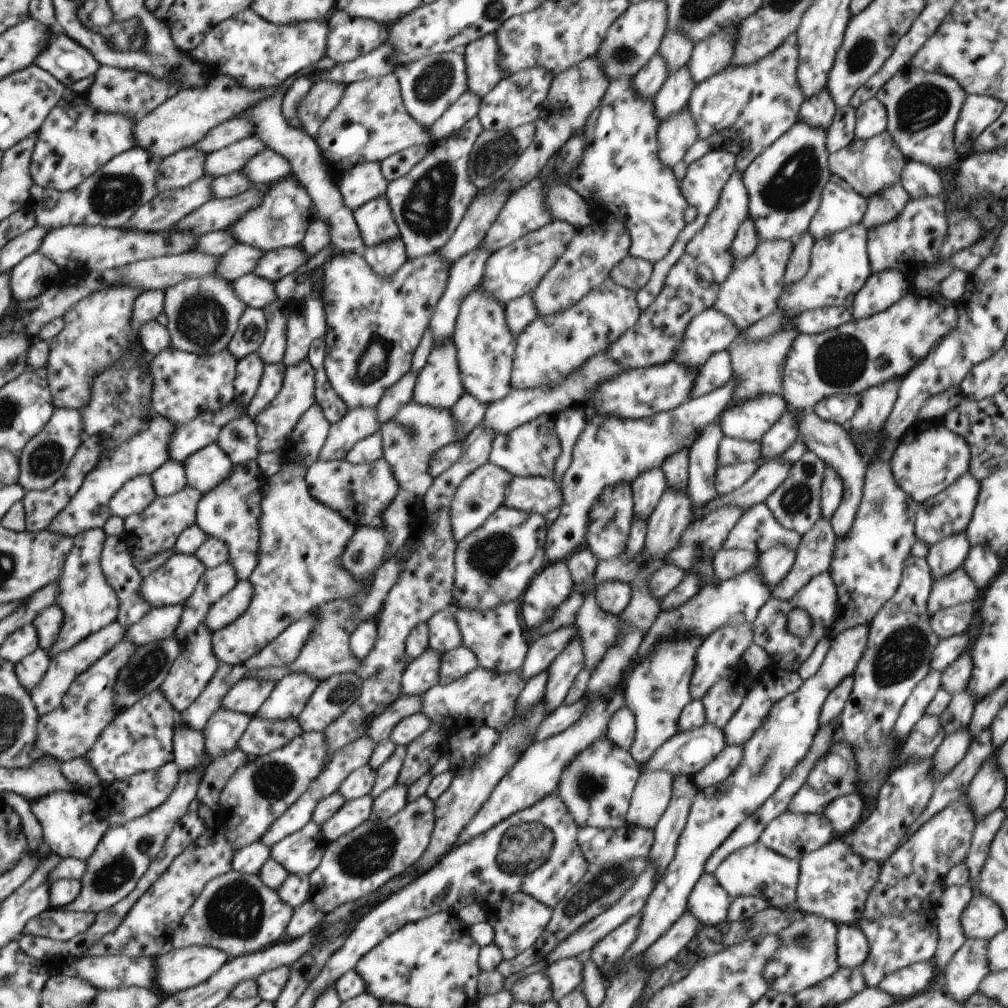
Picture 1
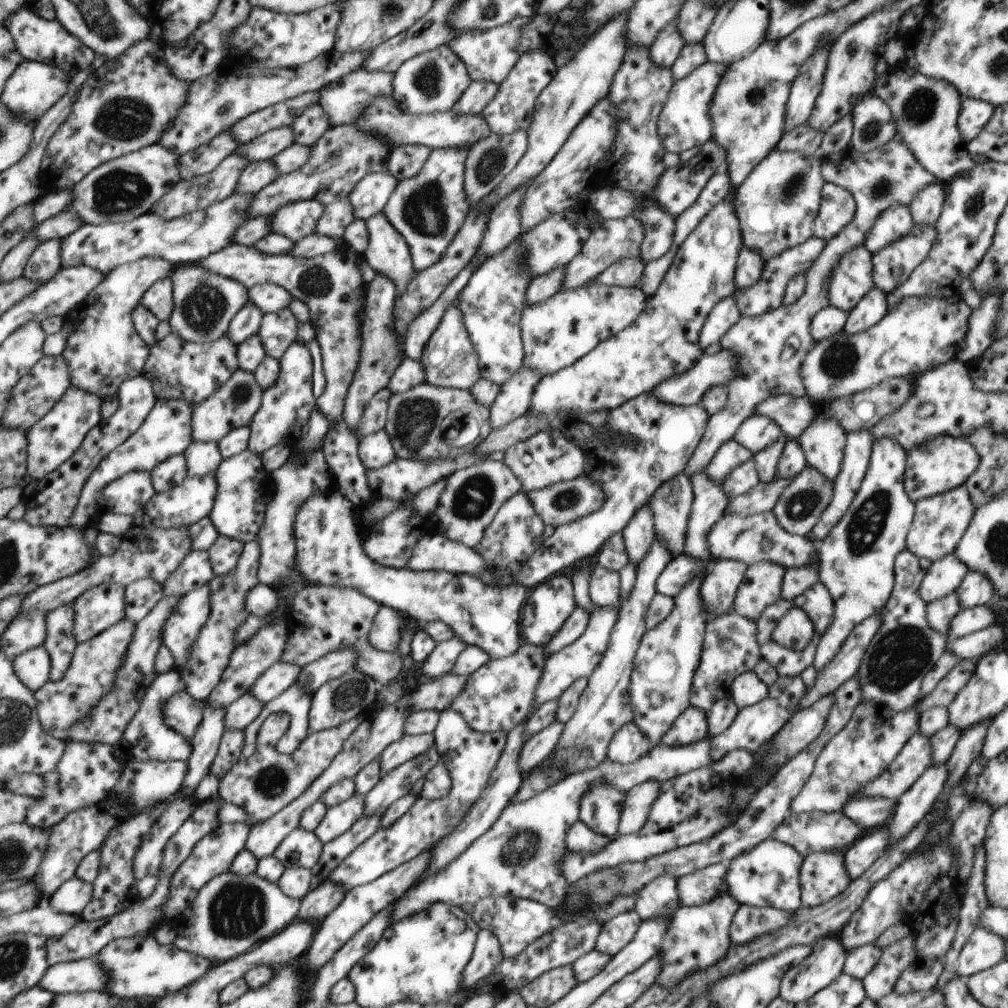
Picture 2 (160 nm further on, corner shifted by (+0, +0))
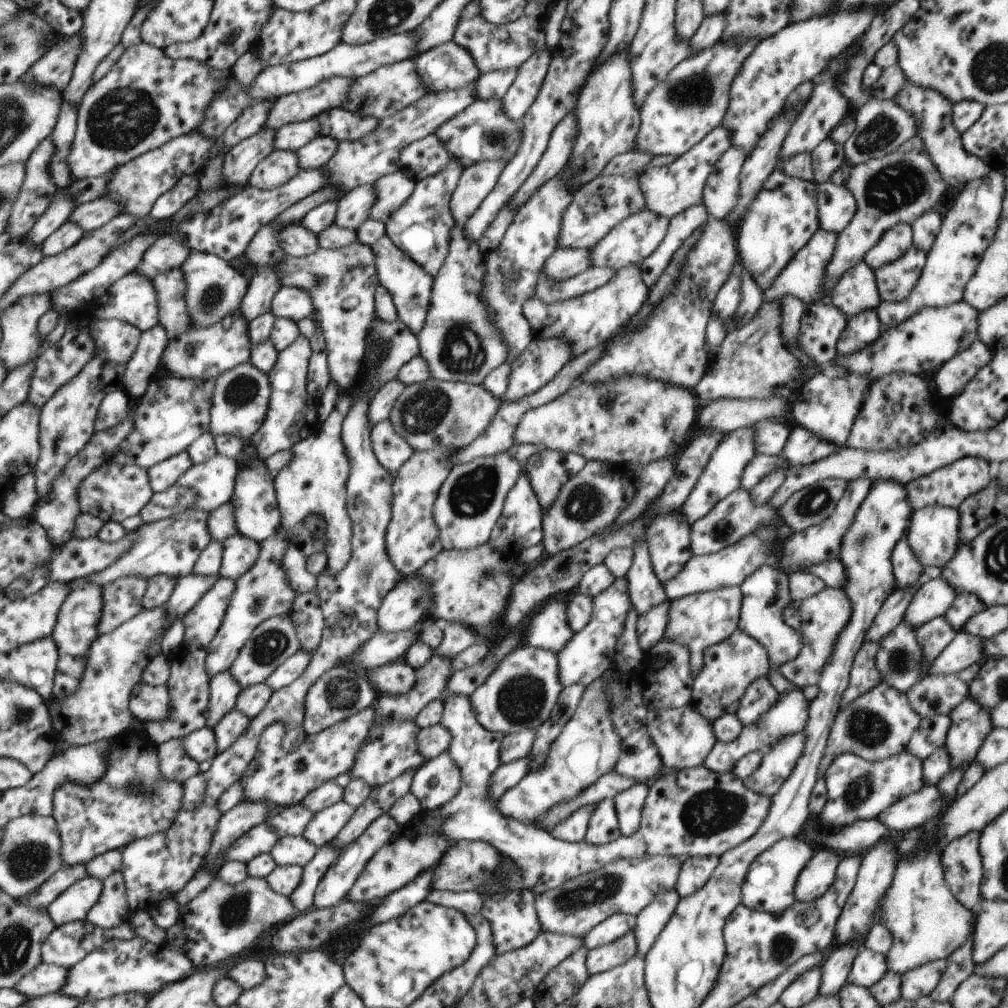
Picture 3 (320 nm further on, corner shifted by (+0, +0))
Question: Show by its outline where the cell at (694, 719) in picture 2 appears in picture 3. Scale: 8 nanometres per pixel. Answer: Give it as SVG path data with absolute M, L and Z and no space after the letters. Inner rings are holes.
M691 705L680 708L664 708L654 710L647 715L647 731L652 742L657 746L665 770L680 770L699 767L705 764L717 738L713 723L706 720Z

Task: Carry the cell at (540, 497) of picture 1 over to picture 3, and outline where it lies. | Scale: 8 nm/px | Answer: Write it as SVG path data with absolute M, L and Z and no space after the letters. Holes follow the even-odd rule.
M586 461L585 467L561 486L555 503L542 517L541 543L547 555L567 551L583 540L612 527L620 513L632 502L639 487L639 476L625 463Z

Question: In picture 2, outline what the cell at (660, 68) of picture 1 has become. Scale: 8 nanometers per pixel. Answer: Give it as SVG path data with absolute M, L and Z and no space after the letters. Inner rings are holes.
M674 19L662 28L650 46L650 56L658 66L671 67L685 45L685 40L677 29L678 22L678 19Z

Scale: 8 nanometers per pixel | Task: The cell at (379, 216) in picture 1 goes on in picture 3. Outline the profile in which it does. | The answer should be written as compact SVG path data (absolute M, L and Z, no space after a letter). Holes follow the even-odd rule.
M386 234L371 246L375 254L377 277L380 286L384 287L392 297L398 318L416 336L422 330L427 317L427 310L433 291L433 276L430 276L417 262L404 254Z

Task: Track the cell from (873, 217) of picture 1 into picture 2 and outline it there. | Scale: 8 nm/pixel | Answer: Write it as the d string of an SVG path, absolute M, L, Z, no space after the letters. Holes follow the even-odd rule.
M896 205L884 211L867 234L863 245L871 252L877 253L899 238L910 234L913 229L913 218L909 207Z

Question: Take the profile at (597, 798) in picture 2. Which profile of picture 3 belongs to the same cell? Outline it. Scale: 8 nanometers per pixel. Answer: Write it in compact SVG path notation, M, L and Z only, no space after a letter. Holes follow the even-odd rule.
M604 799L596 806L588 817L584 841L591 845L606 845L622 836L615 802L613 799Z

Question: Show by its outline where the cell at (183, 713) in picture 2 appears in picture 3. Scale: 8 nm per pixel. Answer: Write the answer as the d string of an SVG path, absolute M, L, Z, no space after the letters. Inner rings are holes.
M136 683L130 696L131 714L143 724L148 721L161 721L167 716L169 707L169 692L167 686L155 683Z

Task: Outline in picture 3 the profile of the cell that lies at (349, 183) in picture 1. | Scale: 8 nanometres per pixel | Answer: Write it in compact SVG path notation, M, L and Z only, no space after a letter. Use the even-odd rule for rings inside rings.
M398 170L379 178L375 184L375 203L370 209L370 219L385 223L414 192L416 182Z

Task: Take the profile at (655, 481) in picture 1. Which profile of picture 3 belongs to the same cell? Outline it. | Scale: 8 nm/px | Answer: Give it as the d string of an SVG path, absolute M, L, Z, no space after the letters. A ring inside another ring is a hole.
M646 541L633 547L633 563L625 577L633 608L640 616L668 600L661 580L654 574Z

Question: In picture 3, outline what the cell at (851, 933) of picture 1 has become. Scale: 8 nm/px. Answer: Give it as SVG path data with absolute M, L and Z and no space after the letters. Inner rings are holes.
M862 948L852 961L847 982L870 988L887 973L886 959L883 954Z

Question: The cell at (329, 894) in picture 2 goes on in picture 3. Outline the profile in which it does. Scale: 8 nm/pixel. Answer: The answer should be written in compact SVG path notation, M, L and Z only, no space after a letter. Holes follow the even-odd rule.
M388 813L382 814L353 843L345 846L327 872L324 873L323 879L318 883L316 894L313 898L314 908L325 909L346 899L356 879L360 876L361 870L368 864L372 856L376 854L376 851L390 840L390 837L397 831L398 827L399 825L393 817Z

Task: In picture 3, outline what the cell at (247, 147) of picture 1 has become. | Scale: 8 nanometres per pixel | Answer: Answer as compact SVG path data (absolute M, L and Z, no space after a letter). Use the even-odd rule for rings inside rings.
M316 117L297 123L285 124L277 128L274 142L275 150L297 151L320 134L321 124Z

